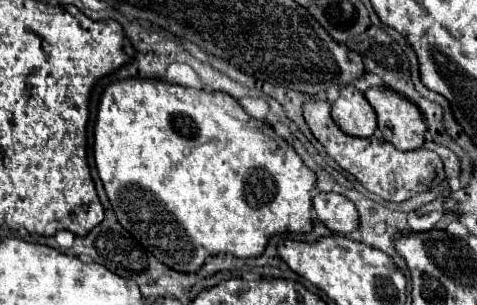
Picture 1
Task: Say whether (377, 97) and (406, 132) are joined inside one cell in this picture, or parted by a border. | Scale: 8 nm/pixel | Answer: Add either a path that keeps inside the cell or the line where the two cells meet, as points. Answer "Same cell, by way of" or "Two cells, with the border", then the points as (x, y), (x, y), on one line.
Same cell, by way of (394, 111)

